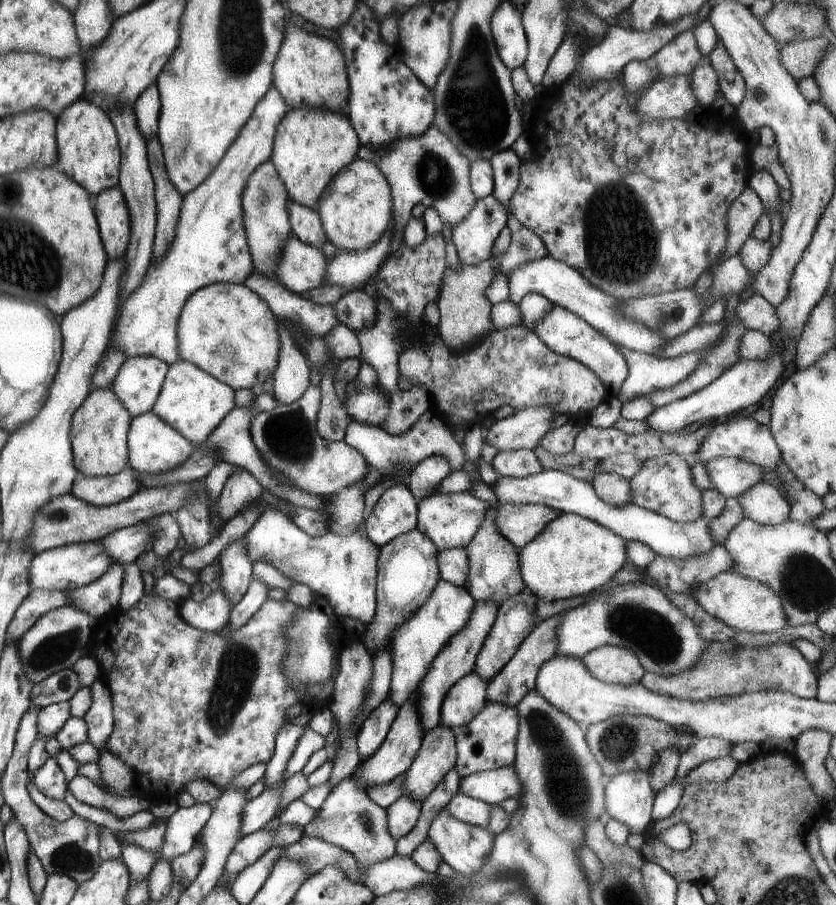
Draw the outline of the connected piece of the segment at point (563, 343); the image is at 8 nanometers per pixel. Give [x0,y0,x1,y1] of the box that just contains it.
[534,306,628,395]

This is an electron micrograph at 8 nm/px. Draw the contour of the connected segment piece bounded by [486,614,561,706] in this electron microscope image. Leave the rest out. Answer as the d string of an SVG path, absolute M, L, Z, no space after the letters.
M552 614L550 618L540 621L534 630L524 638L516 654L504 665L504 668L489 681L486 687L487 702L498 702L506 706L516 706L526 696L527 692L534 689L536 676L539 668L547 660L550 660L556 654L558 648L558 638L556 638L556 628L558 628L558 618L561 614Z

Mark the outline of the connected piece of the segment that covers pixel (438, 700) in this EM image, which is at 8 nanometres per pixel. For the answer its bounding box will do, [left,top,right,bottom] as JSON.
[416,600,500,735]

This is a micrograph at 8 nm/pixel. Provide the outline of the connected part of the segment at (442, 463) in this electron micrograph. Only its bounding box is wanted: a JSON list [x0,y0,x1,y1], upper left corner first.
[407,454,450,500]

